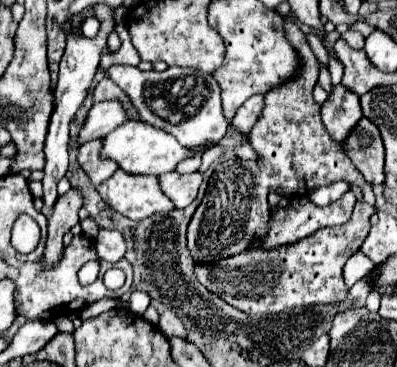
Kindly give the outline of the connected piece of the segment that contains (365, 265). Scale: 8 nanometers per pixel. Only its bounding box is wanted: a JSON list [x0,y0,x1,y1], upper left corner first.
[346,250,374,286]

